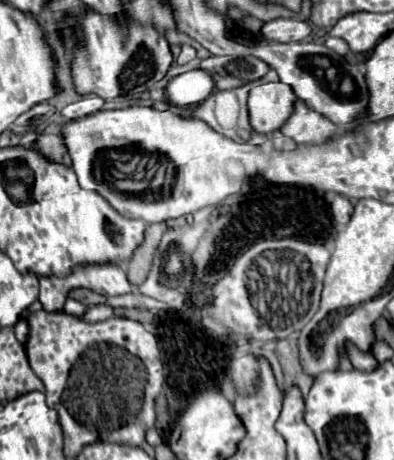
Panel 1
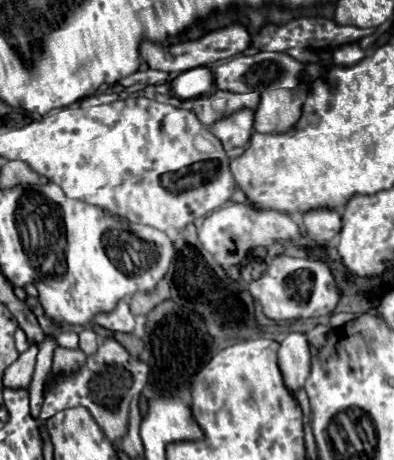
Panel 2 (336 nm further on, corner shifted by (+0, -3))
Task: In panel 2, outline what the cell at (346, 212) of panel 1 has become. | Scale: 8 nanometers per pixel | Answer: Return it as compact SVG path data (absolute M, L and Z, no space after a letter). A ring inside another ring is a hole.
M312 209L304 213L306 235L316 243L326 243L336 239L342 227L342 217L336 209Z

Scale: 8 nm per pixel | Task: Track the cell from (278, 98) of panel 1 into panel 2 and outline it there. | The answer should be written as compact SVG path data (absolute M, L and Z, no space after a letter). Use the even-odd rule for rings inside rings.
M240 109L230 117L214 123L212 131L222 141L226 151L234 147L246 147L250 143L250 137L254 135L254 111Z

